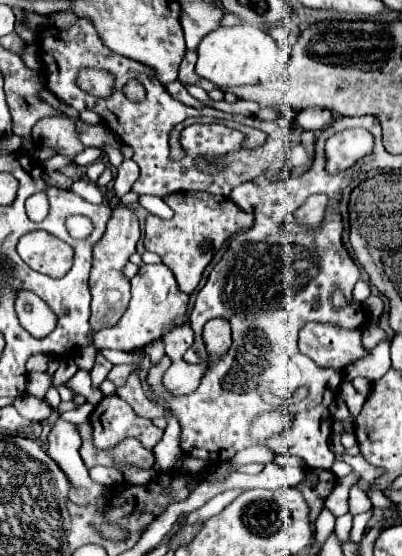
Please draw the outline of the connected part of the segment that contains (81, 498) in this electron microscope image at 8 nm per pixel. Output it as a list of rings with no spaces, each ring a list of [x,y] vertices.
[[[58,419],[52,431],[48,433],[48,455],[66,471],[74,489],[80,487],[80,491],[70,493],[70,499],[74,503],[84,505],[84,503],[96,501],[96,497],[104,491],[104,487],[90,479],[88,469],[82,463],[80,453],[78,453],[80,443],[82,439],[80,439],[78,427],[64,419]]]

